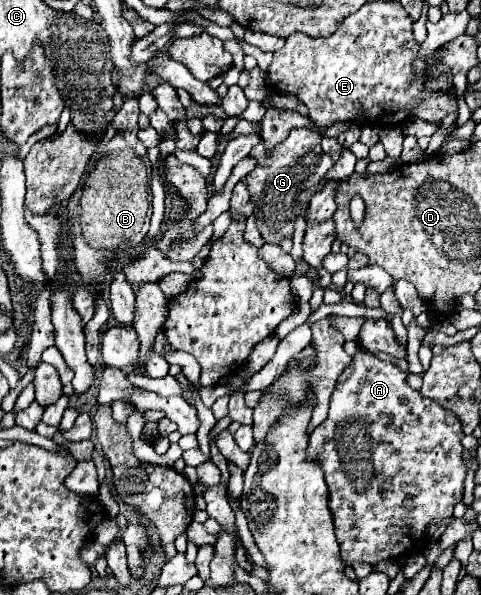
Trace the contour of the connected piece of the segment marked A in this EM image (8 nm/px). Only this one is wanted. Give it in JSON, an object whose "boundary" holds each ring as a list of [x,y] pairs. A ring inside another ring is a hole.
{"boundary":[[[359,349],[351,363],[345,367],[345,371],[341,373],[341,377],[337,379],[337,385],[335,385],[335,391],[331,395],[331,401],[329,401],[329,415],[327,419],[313,429],[311,433],[311,441],[309,441],[309,447],[307,447],[307,455],[309,457],[315,457],[317,455],[317,461],[325,473],[325,481],[327,481],[327,487],[329,487],[329,509],[333,513],[333,523],[335,523],[335,535],[337,535],[337,543],[341,547],[341,559],[343,563],[355,563],[355,561],[363,561],[363,563],[379,563],[383,559],[397,559],[401,555],[407,555],[407,553],[417,553],[425,547],[427,543],[427,527],[431,521],[443,521],[443,519],[453,516],[453,507],[457,501],[463,499],[463,481],[465,481],[465,463],[461,459],[461,451],[463,451],[463,445],[461,445],[461,437],[463,437],[463,431],[461,431],[461,425],[457,423],[457,417],[455,415],[449,415],[443,407],[437,407],[437,403],[433,403],[431,399],[425,399],[419,391],[411,389],[407,385],[407,373],[401,371],[395,363],[391,361],[381,361],[379,357],[375,357],[373,353],[365,351],[365,349]]]}

